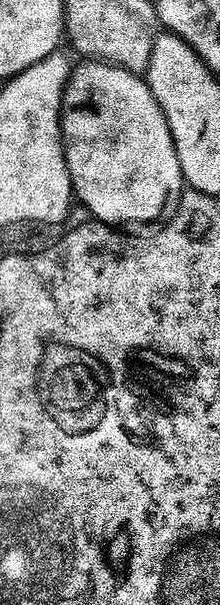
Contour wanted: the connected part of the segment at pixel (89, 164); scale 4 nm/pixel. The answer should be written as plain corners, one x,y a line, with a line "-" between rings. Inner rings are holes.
86,60
81,64
83,65
80,70
82,87
78,90
74,80
67,81
66,93
64,95
65,101
62,104
62,137
66,147
66,163
70,169
70,179
74,181
74,193
77,201
79,203
82,201
94,213
91,215
99,222
107,224
119,224
118,222
154,222
165,212
166,205
170,202
170,194
176,193
181,186
184,186
184,162
183,159
178,157
178,149
174,147
174,131
170,128
170,122
167,120
165,112
160,108
156,96
152,93
143,92
141,94
138,90
130,90
127,94
110,95
110,89
114,86
114,82
110,78
123,77
124,74
118,67
107,67
105,62
95,62
93,60
-
104,72
110,78
94,78
94,74
102,74

